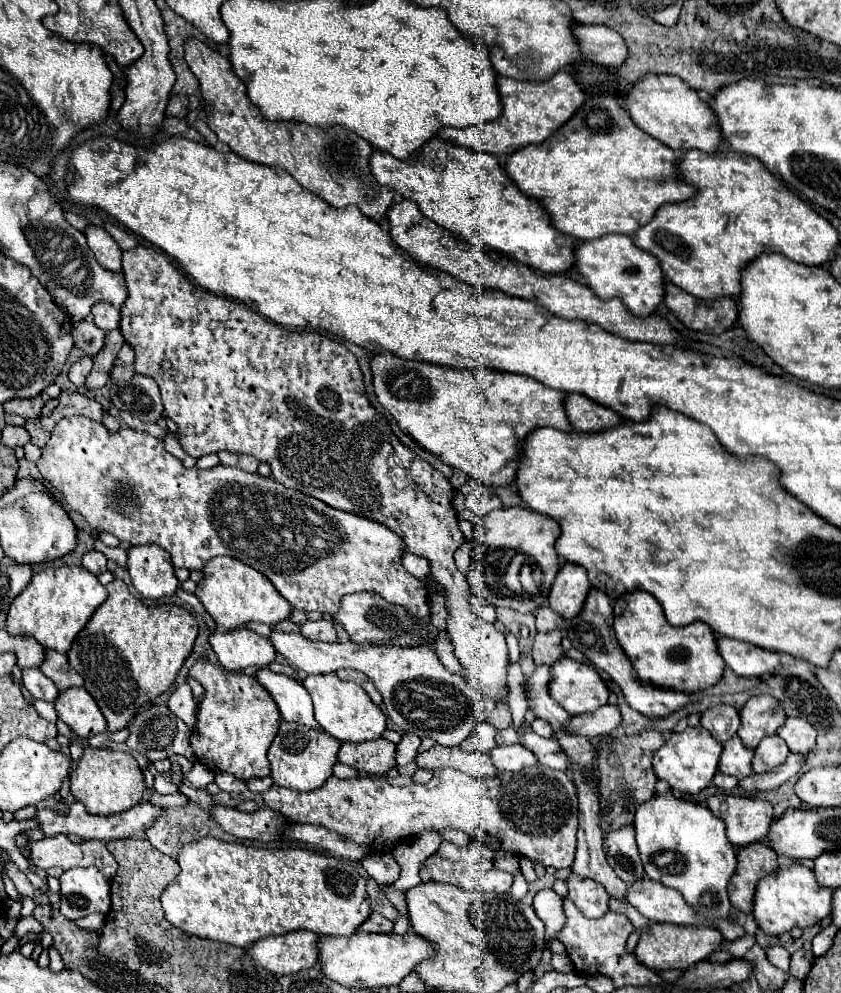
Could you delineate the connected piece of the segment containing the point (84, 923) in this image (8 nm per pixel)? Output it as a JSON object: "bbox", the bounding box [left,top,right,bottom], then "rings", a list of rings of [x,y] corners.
{"bbox":[75,914,105,930],"rings":[[[93,914],[91,918],[81,918],[81,920],[77,920],[75,922],[77,926],[81,926],[81,928],[87,928],[87,930],[101,930],[101,926],[105,924],[105,916],[103,914]]]}

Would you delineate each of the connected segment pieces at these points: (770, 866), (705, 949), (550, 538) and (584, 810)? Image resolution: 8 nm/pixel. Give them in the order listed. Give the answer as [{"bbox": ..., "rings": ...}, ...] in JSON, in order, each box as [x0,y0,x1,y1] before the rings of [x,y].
[{"bbox":[729,842,777,914],"rings":[[[763,842],[737,848],[737,870],[729,880],[729,900],[733,908],[749,914],[757,882],[777,868],[777,854]]]},{"bbox":[635,922,723,970],"rings":[[[651,922],[647,932],[643,932],[637,948],[635,948],[635,958],[651,968],[651,970],[671,970],[665,966],[679,966],[679,970],[687,970],[689,966],[707,960],[713,950],[719,948],[723,942],[721,932],[711,926],[677,926],[677,924],[661,924],[661,922]]]},{"bbox":[471,506,559,592],"rings":[[[521,506],[499,508],[499,510],[493,510],[487,516],[483,516],[479,520],[479,524],[475,526],[471,556],[479,558],[485,552],[501,550],[501,548],[525,552],[527,556],[535,558],[535,562],[539,564],[539,568],[543,572],[543,592],[547,592],[553,584],[557,570],[559,570],[559,560],[557,560],[557,554],[553,548],[557,536],[559,536],[559,524],[549,516],[543,516],[539,512],[531,512],[529,508],[521,508]]]},{"bbox":[571,768,625,898],"rings":[[[571,768],[573,776],[575,776],[575,786],[577,786],[577,794],[579,794],[579,830],[577,830],[577,852],[575,852],[575,862],[571,866],[571,870],[579,876],[587,876],[593,878],[597,882],[601,882],[605,886],[605,890],[615,896],[615,898],[625,898],[625,884],[623,880],[619,880],[615,876],[615,872],[611,872],[611,866],[607,864],[605,852],[603,852],[603,830],[599,826],[599,800],[595,796],[595,792],[591,792],[591,786],[585,782],[587,774],[581,768]]]}]

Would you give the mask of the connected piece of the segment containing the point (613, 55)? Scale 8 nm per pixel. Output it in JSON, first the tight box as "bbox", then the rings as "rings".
{"bbox":[581,24,627,68],"rings":[[[581,24],[581,56],[607,68],[623,64],[627,48],[623,38],[607,26]]]}

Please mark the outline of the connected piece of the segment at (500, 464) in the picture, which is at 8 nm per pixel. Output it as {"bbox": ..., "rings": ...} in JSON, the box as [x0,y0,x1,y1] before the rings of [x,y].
{"bbox":[371,350,623,486],"rings":[[[387,350],[371,358],[371,372],[373,394],[397,420],[397,426],[443,464],[485,482],[485,486],[505,486],[515,480],[519,450],[525,436],[535,428],[551,426],[571,432],[573,426],[579,432],[597,432],[623,422],[619,414],[583,394],[563,394],[521,374],[489,368],[459,370],[405,360]]]}

